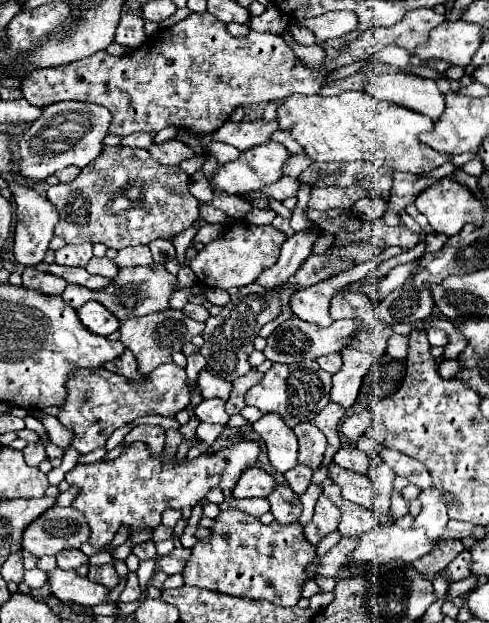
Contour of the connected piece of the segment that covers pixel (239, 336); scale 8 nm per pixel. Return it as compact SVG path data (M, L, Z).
M255 283L241 287L239 293L231 297L231 301L223 307L219 315L209 317L205 321L205 329L201 333L201 337L205 339L205 345L201 347L201 355L207 361L205 371L225 381L233 381L251 371L247 357L253 351L253 339L257 337L265 323L279 315L279 311L281 311L279 295L269 295L267 291L261 291L261 287L257 287Z

